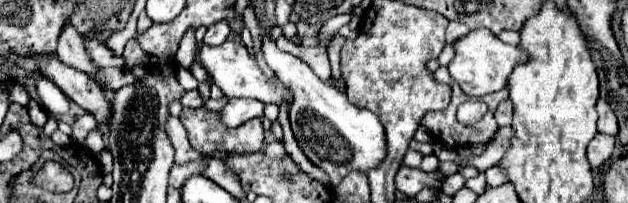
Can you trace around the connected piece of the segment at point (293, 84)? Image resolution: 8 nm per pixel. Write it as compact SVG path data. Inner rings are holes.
M257 19L257 25L261 29L261 51L267 65L293 95L293 103L289 107L291 129L305 155L331 177L333 187L337 187L351 171L369 171L379 165L385 157L385 135L377 115L351 105L345 93L337 91L331 83L321 81L305 61L281 51L271 37L271 27L265 27L261 19Z

